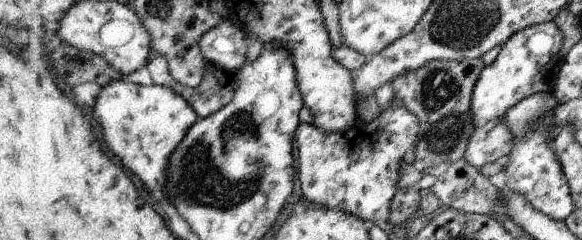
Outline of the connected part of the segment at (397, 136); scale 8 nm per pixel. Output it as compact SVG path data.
M398 96L390 102L386 110L381 110L378 118L372 122L357 122L350 130L341 132L326 132L313 124L303 123L298 126L295 138L296 166L298 174L296 180L300 184L306 203L312 206L337 209L356 215L362 221L388 221L390 206L397 197L397 183L401 181L402 162L407 154L412 154L418 143L418 118L405 108L405 104Z

